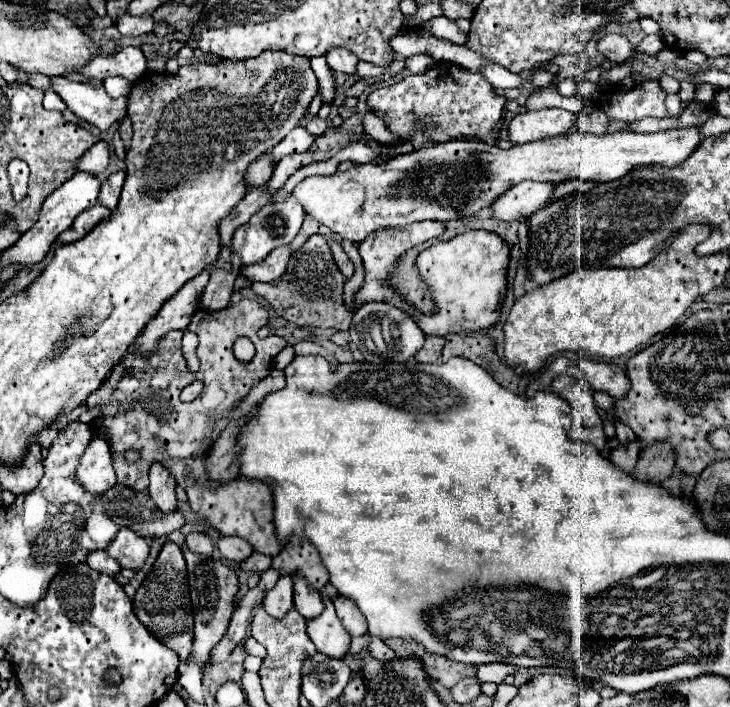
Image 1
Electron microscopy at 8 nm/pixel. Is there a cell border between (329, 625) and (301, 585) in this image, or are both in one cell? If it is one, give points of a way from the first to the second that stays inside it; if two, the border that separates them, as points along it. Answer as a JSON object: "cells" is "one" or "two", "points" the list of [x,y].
{"cells":"two","points":[[308,621],[311,618],[317,618],[325,609],[320,590]]}

